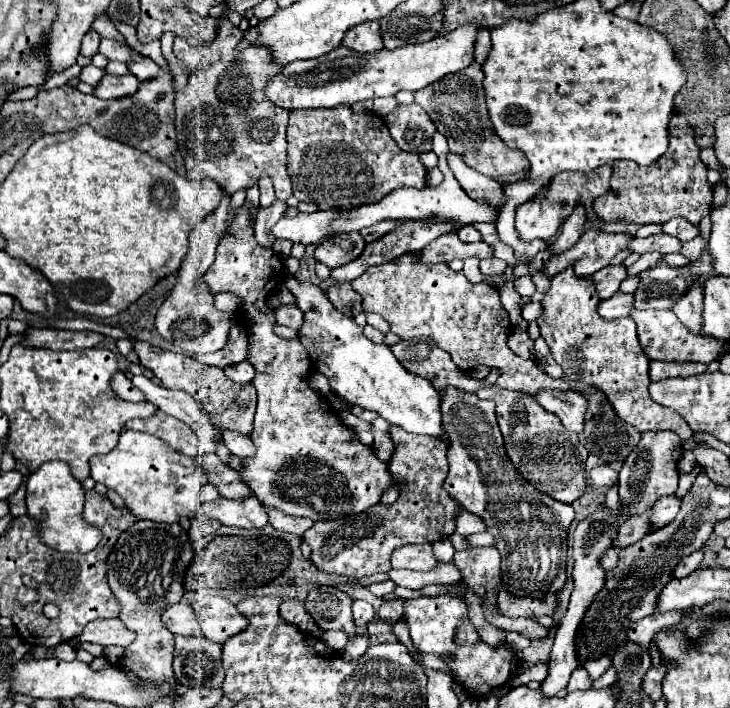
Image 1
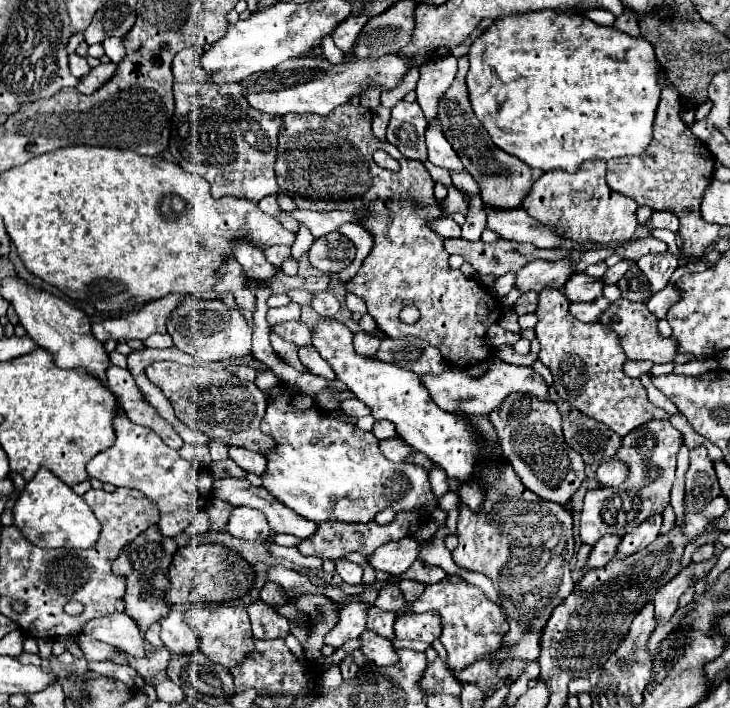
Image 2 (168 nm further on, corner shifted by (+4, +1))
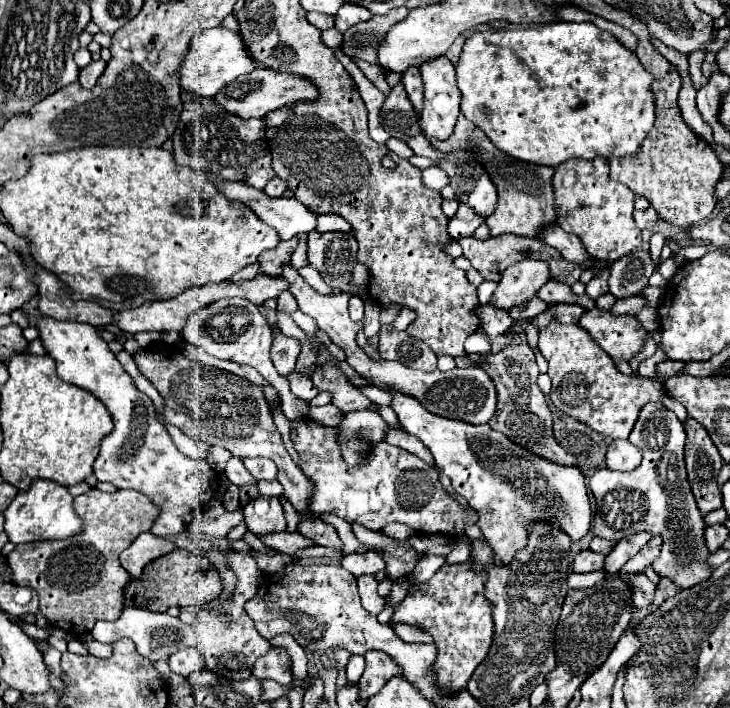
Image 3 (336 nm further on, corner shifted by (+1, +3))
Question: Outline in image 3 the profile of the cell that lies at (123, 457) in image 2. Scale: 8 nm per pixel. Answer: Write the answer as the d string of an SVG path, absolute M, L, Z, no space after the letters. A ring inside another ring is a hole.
M41 317L37 329L41 331L45 351L57 363L59 377L69 381L69 385L77 385L93 393L107 407L113 419L113 431L101 441L99 457L93 463L97 481L107 481L117 489L133 489L149 497L151 503L159 507L159 521L155 521L151 529L153 535L167 537L185 531L187 517L204 507L199 495L203 496L203 486L207 489L216 479L214 469L204 459L195 460L179 453L169 431L157 419L159 413L153 401L145 393L137 391L133 379L109 351L93 325Z

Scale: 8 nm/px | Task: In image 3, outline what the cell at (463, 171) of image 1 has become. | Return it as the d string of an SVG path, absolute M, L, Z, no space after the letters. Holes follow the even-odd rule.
M443 55L435 61L425 61L421 67L425 107L423 107L423 133L449 139L459 117L461 93L455 85L455 65Z

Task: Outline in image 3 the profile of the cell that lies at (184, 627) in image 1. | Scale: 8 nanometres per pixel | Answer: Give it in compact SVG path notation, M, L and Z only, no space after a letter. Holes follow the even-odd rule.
M187 647L187 649L181 649L179 653L171 655L169 657L169 669L181 677L189 677L191 673L199 671L201 665L203 665L203 659L201 659L201 653L199 649L193 649L193 647Z

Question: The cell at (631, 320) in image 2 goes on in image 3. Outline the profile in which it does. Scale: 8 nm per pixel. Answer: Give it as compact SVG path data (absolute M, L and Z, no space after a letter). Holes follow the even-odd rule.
M591 309L583 313L579 325L587 329L587 333L591 333L591 339L599 343L601 349L613 359L633 361L633 357L643 349L645 331L635 317L613 317L607 311Z

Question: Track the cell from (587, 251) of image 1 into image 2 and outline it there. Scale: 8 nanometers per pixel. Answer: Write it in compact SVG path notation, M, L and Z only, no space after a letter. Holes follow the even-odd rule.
M540 259L540 261L528 263L516 273L516 287L520 287L522 293L526 291L538 293L548 285L562 289L564 281L568 281L570 275L574 273L576 271L572 271L572 265L568 263L568 259L558 259L558 261Z

